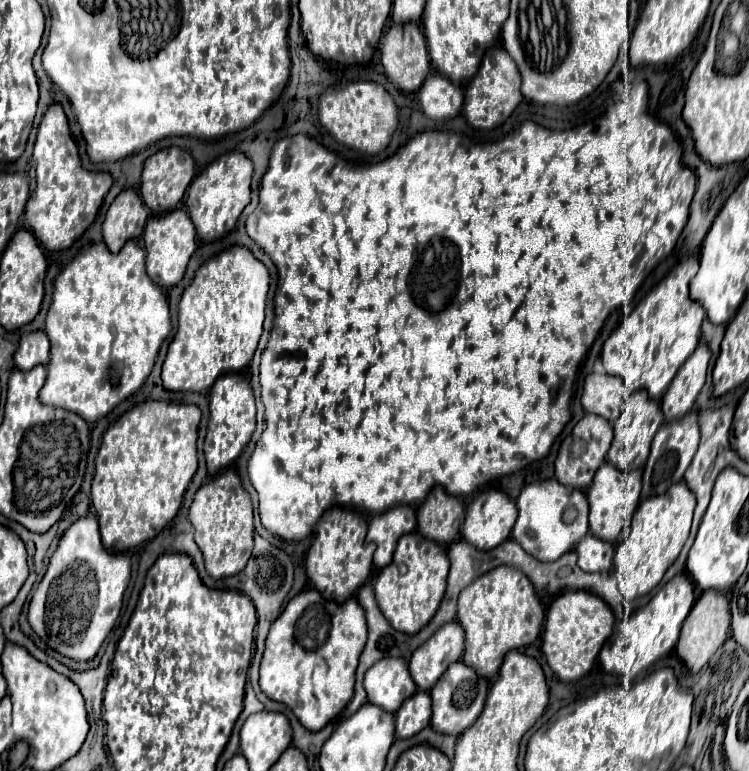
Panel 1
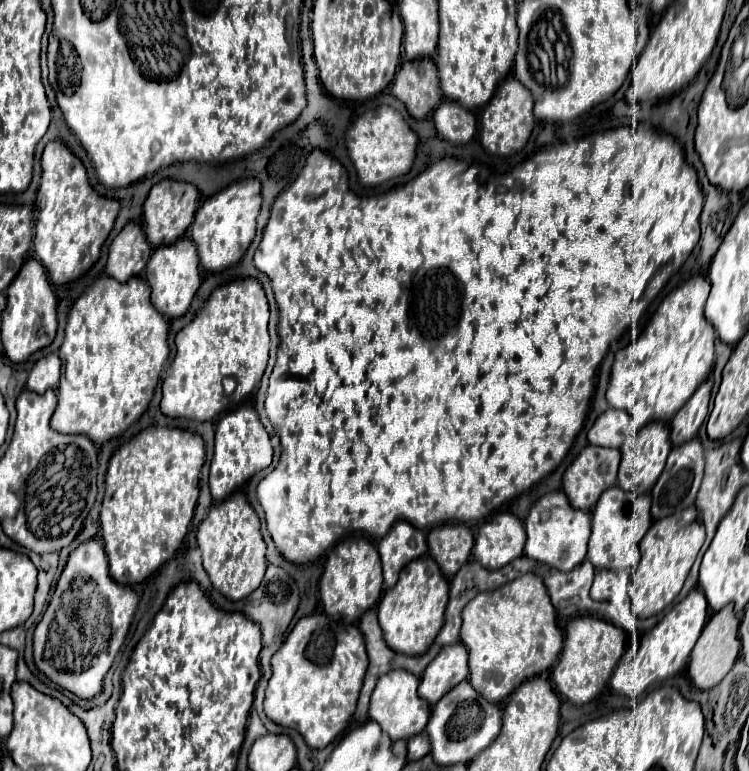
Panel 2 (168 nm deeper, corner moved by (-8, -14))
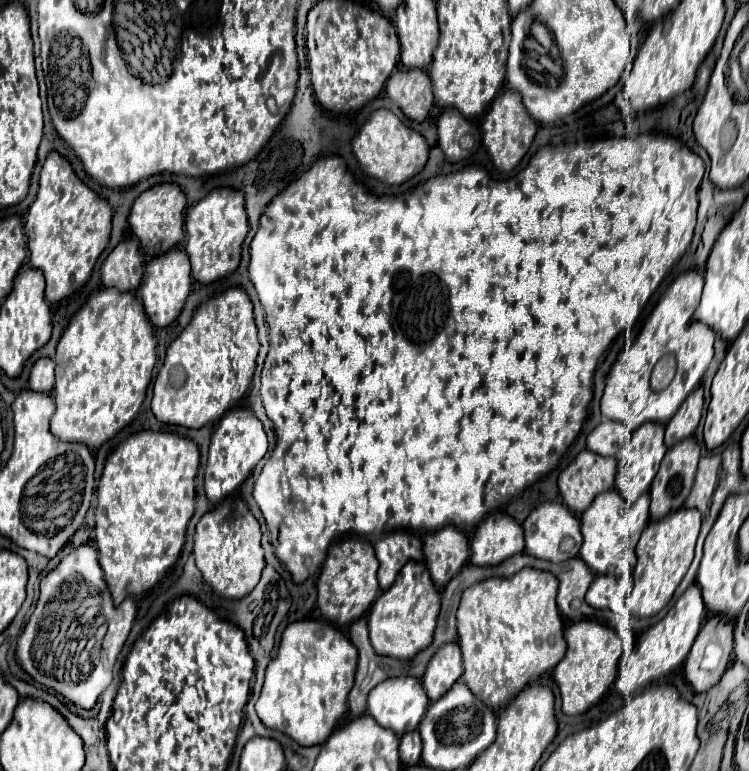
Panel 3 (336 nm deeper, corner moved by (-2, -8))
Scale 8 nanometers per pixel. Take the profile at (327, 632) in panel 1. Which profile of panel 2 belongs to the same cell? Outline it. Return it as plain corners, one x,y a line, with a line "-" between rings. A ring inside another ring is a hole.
325,614
301,618
271,658
273,676
265,692
265,714
303,734
311,748
325,748
349,724
369,666
365,638
355,624
343,626

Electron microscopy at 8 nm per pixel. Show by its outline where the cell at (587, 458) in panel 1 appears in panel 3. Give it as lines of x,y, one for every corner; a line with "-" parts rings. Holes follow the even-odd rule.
583,450
573,464
559,474
559,492
563,504
575,514
583,514
595,496
613,490
615,486
617,460
597,456
595,452

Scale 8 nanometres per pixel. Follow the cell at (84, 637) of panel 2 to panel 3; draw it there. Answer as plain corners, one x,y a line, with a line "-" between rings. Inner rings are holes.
83,544
41,578
37,606
17,642
17,662
35,682
91,710
111,684
113,664
131,632
135,614
133,598
125,598
121,606
113,604
113,596
101,576
97,550
91,544

